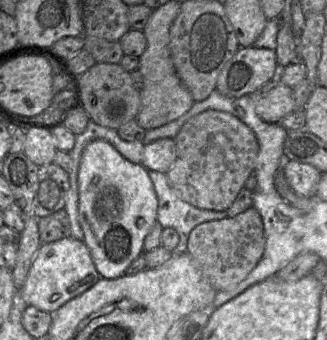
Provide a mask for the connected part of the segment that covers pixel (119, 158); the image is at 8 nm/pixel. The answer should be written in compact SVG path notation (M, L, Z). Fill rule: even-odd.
M94 140L84 149L78 174L78 219L84 233L84 243L88 247L93 263L100 278L114 279L125 274L126 269L139 255L143 253L143 242L154 224L157 222L158 199L148 170L142 164L135 164L123 157L116 148L104 140Z

